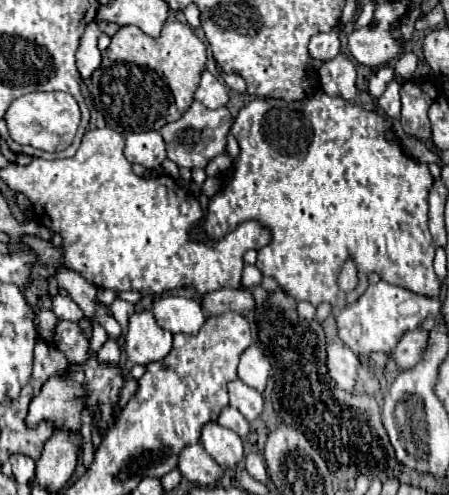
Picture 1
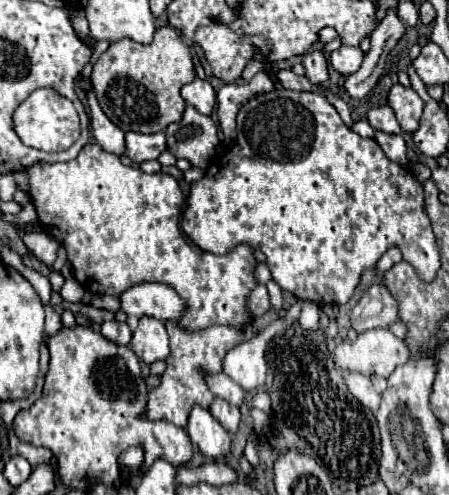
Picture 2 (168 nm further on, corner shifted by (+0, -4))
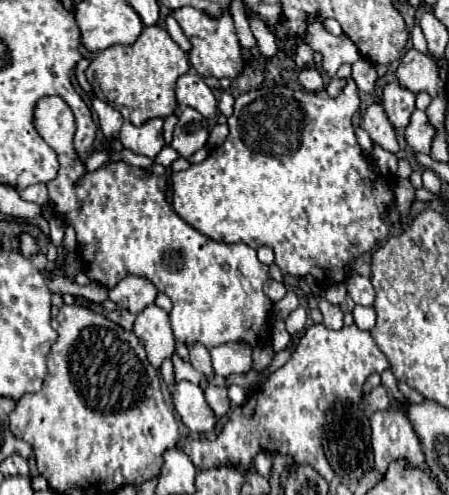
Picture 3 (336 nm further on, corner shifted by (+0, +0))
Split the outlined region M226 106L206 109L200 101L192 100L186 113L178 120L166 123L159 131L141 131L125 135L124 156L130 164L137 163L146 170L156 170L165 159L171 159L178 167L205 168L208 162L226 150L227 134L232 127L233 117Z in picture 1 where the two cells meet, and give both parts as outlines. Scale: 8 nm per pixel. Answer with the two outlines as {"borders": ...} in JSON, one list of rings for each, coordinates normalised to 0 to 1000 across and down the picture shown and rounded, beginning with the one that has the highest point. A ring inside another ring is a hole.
{"borders":[[[[428,202],[428,210],[405,236],[370,248],[354,263],[370,289],[372,319],[388,325],[396,337],[416,337],[421,343],[432,337],[457,339],[468,323],[503,303],[503,273],[512,267],[519,246],[512,228],[503,214],[459,220],[445,204]]],[[[314,265],[278,273],[276,315],[290,331],[305,329],[325,343],[347,343],[372,321],[372,297],[359,267]]]]}

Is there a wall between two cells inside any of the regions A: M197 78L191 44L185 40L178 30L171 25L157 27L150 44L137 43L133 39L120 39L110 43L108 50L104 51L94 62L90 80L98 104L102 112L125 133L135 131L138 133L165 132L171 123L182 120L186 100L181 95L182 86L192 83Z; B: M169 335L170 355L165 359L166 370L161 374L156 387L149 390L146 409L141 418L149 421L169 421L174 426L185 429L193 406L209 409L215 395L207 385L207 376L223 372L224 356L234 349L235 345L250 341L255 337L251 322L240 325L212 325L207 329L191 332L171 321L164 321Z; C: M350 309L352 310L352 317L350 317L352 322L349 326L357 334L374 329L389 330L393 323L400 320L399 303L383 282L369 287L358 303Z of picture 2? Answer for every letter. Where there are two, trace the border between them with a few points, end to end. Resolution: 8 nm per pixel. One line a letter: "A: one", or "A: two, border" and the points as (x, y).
A: one
B: one
C: one

